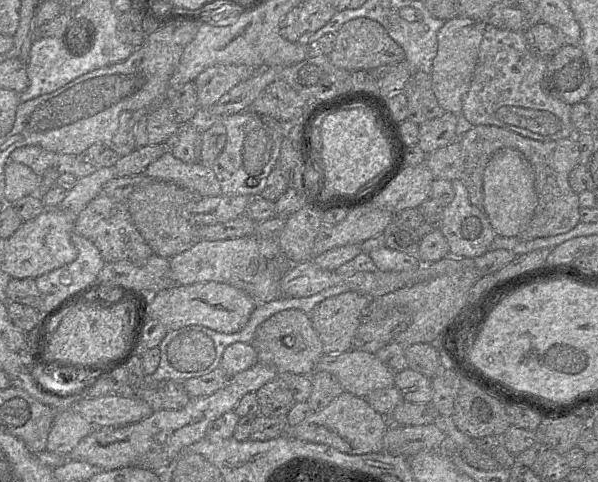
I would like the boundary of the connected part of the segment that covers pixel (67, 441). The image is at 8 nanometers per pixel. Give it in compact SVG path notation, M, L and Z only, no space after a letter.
M72 410L56 412L48 435L46 450L59 455L67 455L93 429L93 425L77 412Z

